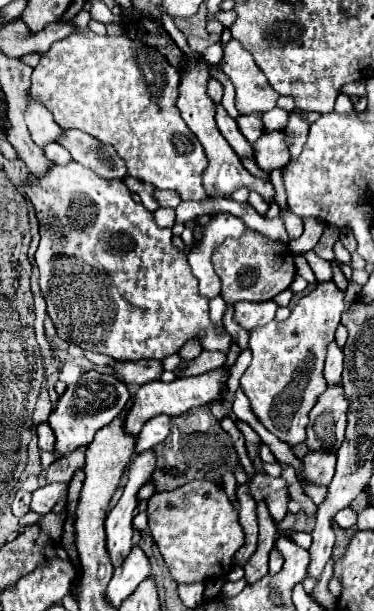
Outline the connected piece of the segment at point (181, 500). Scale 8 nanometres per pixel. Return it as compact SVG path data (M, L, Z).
M189 482L171 492L157 492L149 498L149 530L155 538L171 576L179 584L207 582L229 574L235 554L245 544L237 510L227 494L211 482Z

